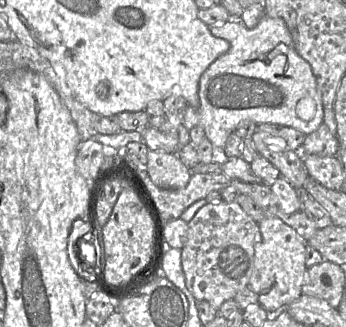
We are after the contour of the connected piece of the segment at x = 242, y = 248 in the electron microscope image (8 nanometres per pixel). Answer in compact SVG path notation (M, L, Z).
M233 201L230 203L207 203L188 222L187 240L181 249L181 265L188 290L196 300L207 301L218 310L227 300L247 287L253 271L255 244L259 226L242 208Z

